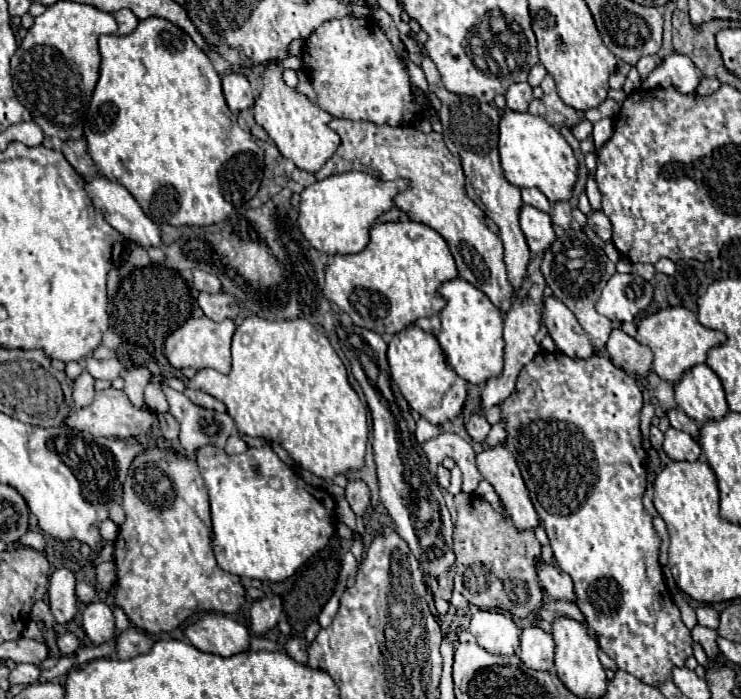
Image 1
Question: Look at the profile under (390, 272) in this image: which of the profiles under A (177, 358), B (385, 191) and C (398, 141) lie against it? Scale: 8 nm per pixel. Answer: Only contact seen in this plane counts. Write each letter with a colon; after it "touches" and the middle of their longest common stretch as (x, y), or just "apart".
A: apart
B: touches (359, 251)
C: touches (442, 237)

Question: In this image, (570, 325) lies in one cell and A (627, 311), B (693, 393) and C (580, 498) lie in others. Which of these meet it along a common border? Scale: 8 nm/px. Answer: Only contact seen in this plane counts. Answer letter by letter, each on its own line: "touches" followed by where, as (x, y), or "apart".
A: apart
B: apart
C: touches (574, 358)

